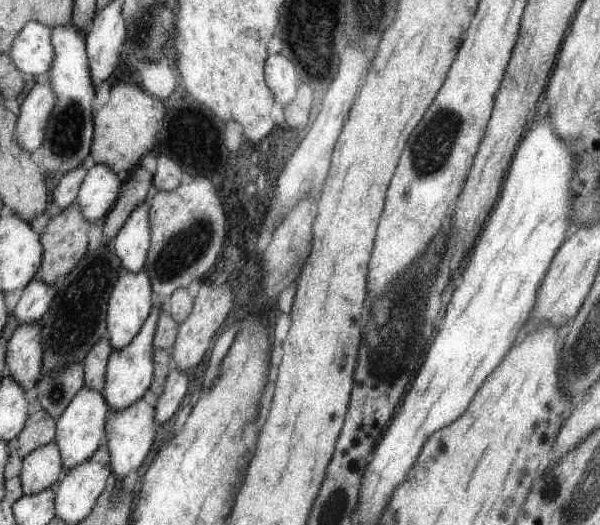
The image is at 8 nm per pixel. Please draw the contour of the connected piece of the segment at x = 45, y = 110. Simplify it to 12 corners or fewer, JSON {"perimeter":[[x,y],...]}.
{"perimeter":[[39,80],[21,104],[18,140],[34,153],[46,141],[58,98]]}

